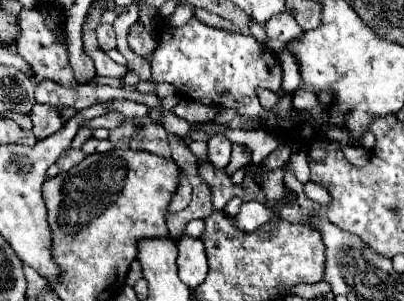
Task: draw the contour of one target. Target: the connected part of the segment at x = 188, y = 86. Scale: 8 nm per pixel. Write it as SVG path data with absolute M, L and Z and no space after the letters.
M191 19L187 25L183 25L179 29L171 29L165 23L161 23L157 31L159 31L159 47L153 53L153 57L151 57L153 79L157 79L159 83L171 83L183 97L187 97L187 99L191 97L197 103L217 105L217 107L221 107L221 105L223 107L231 107L231 109L237 109L239 115L245 115L245 117L251 117L251 119L259 119L263 127L285 129L285 131L291 131L291 133L297 135L297 131L299 131L299 125L295 121L297 111L291 105L291 95L285 95L277 103L277 107L271 109L271 111L265 111L259 105L259 99L257 99L257 93L255 93L257 87L271 89L271 91L279 91L281 89L281 65L275 59L275 55L267 51L265 45L253 41L253 37L249 37L249 35L239 35L239 33L233 33L233 31L207 27L201 21L197 21L197 19Z

